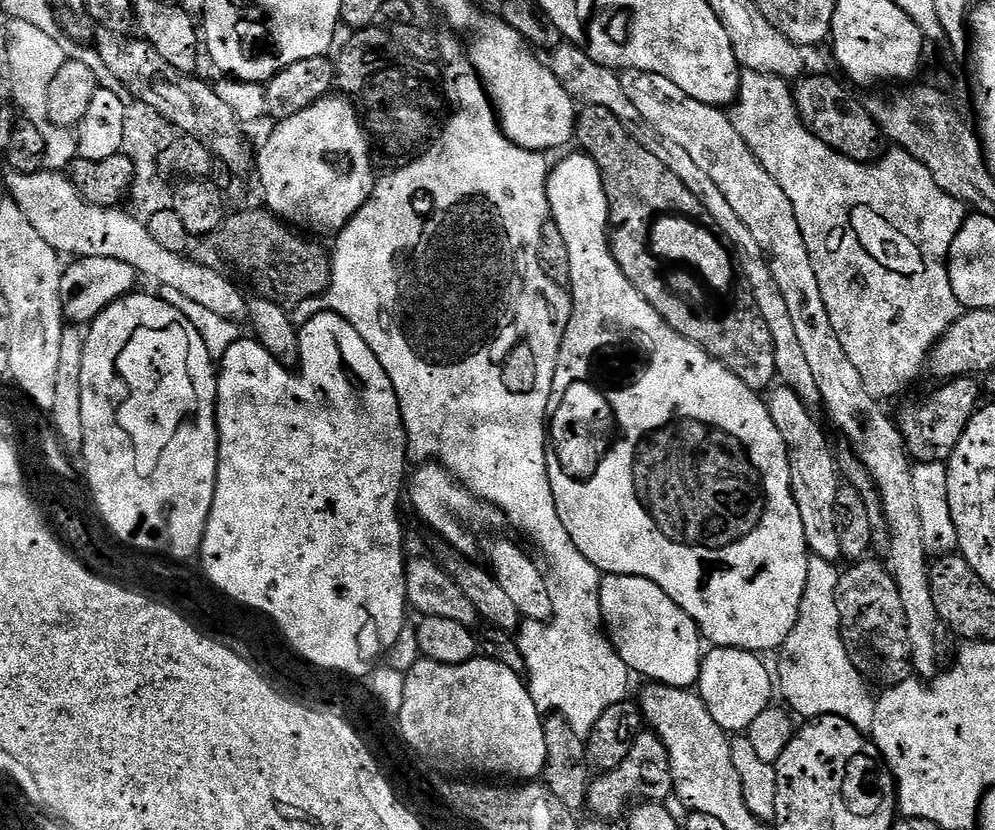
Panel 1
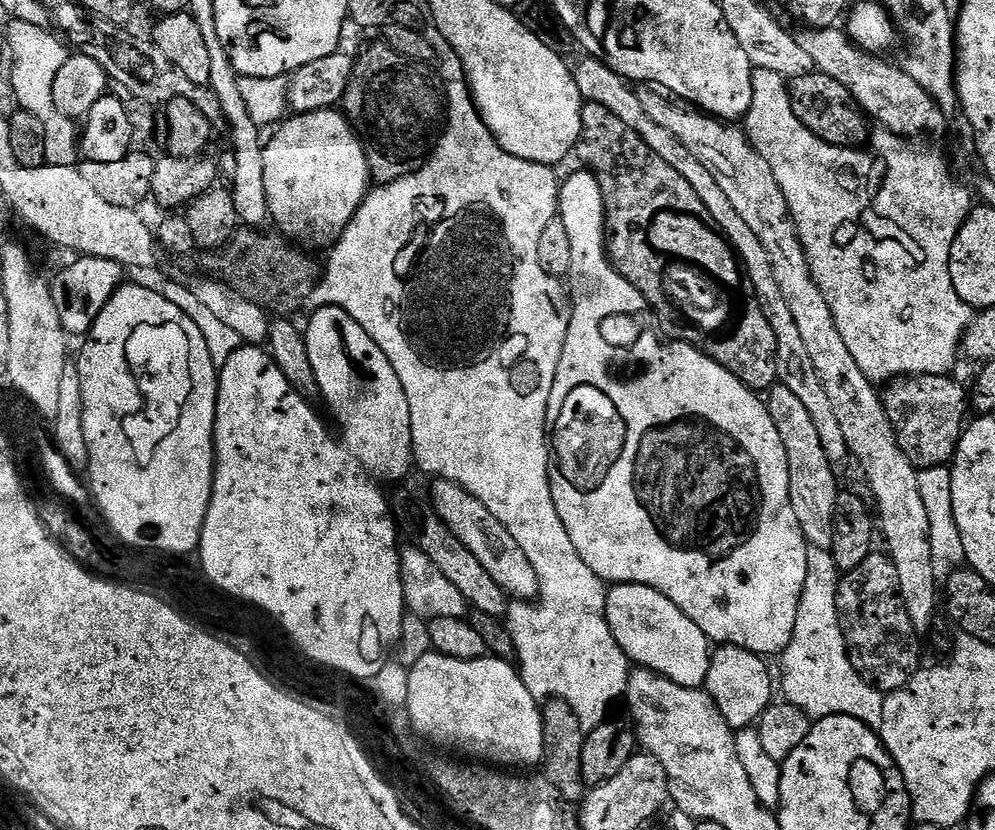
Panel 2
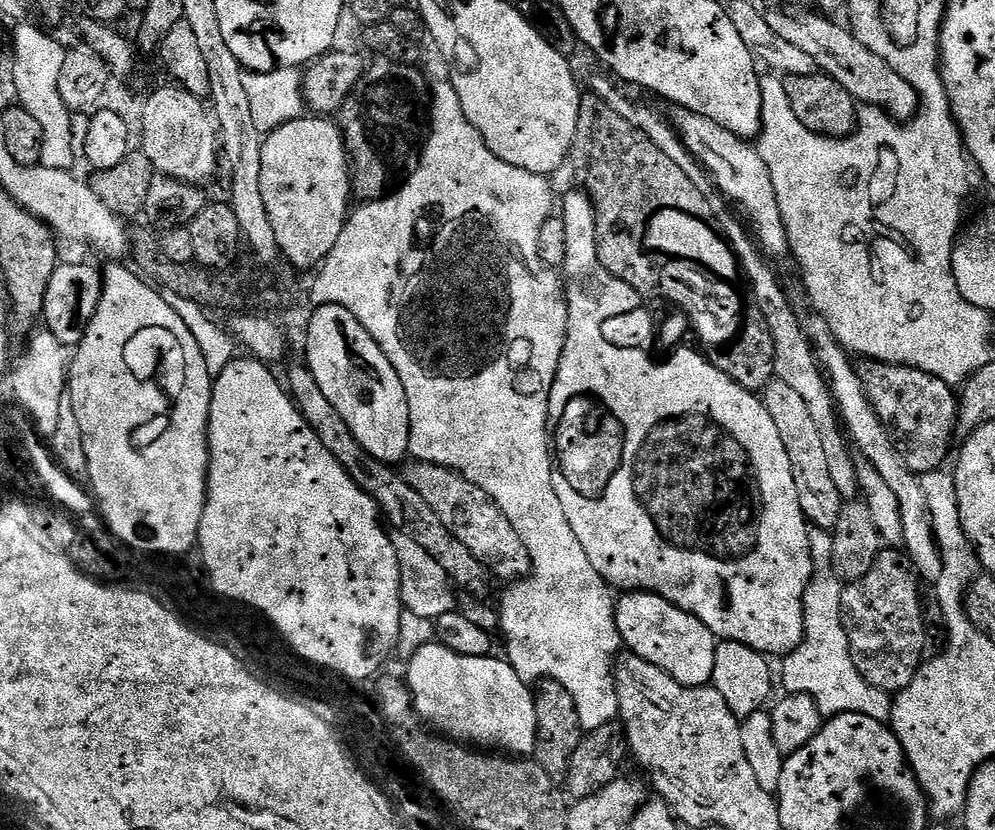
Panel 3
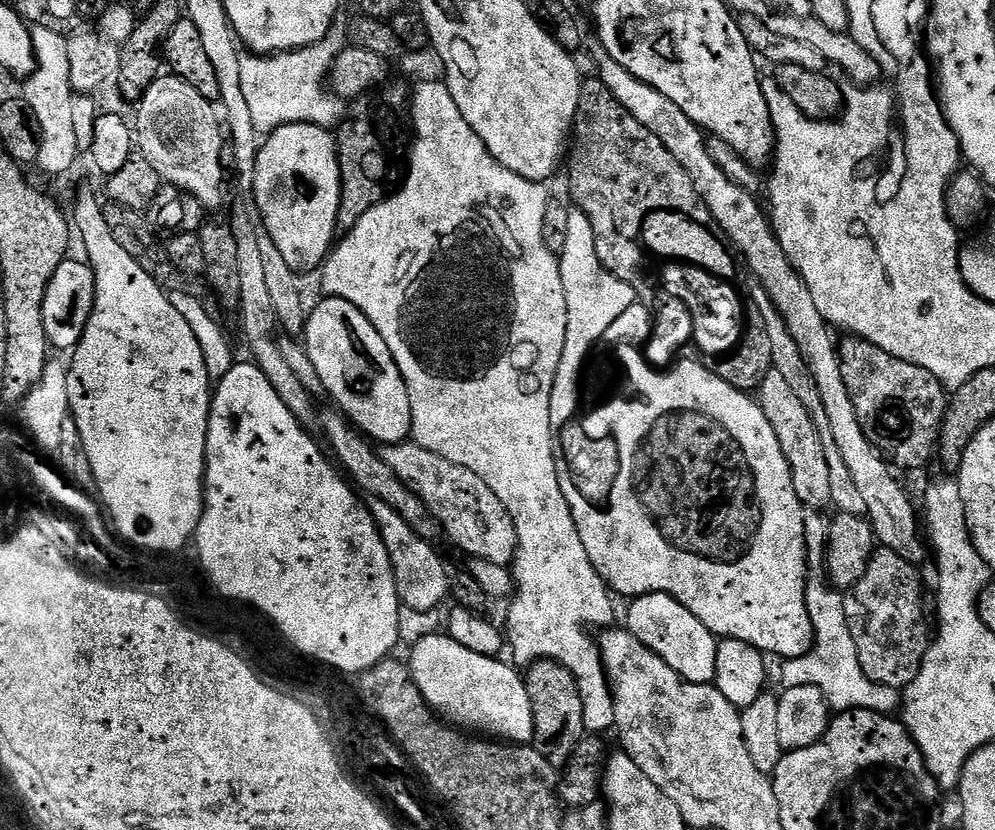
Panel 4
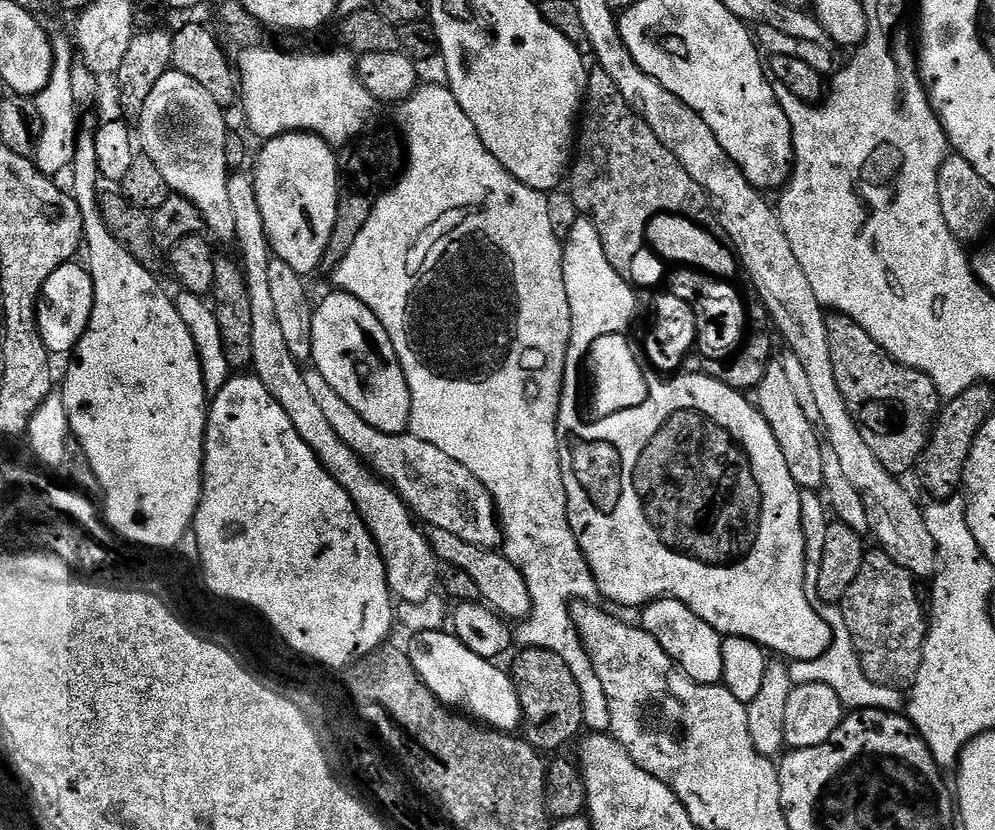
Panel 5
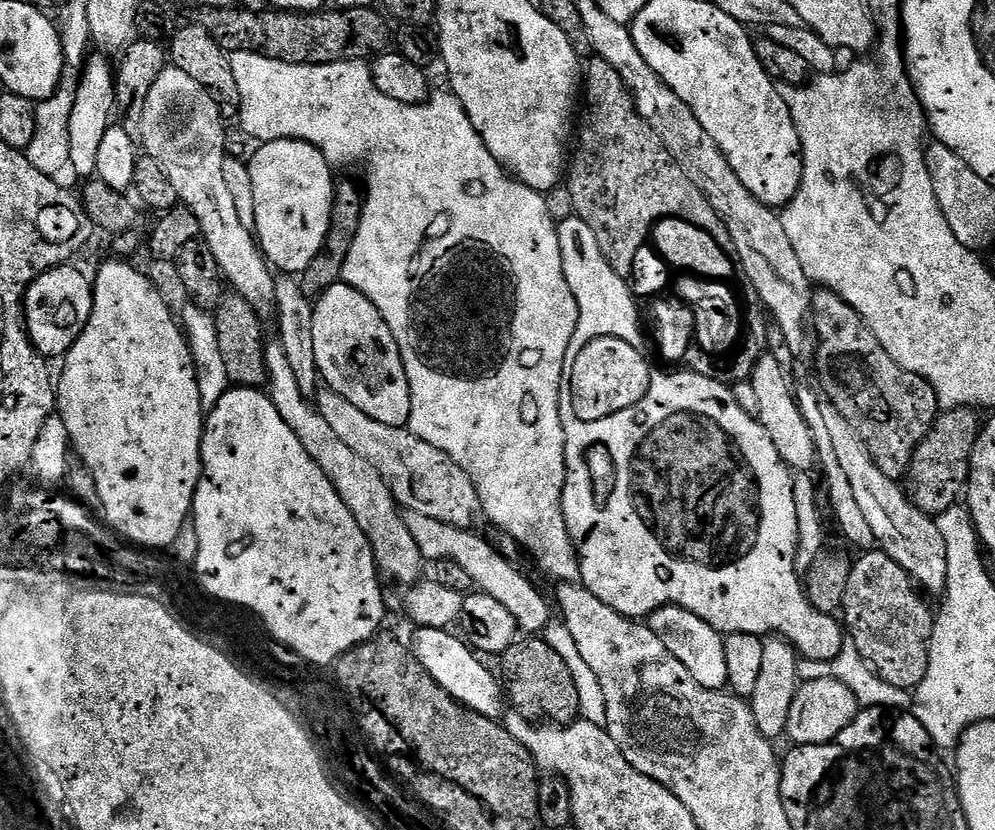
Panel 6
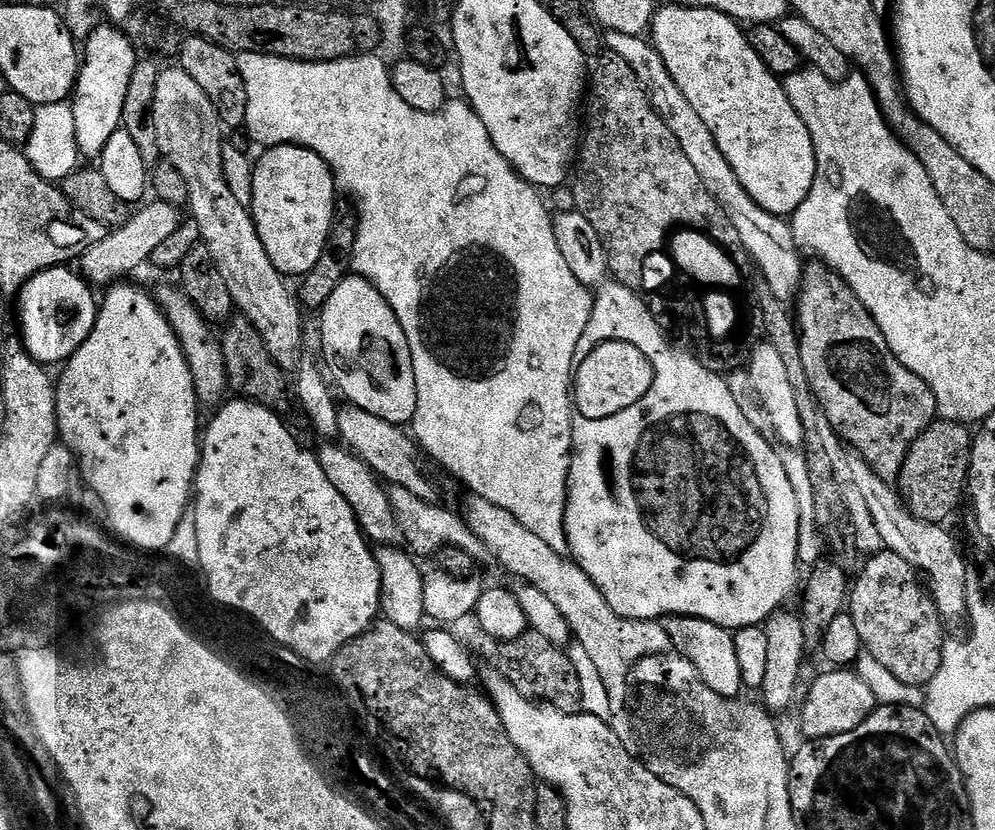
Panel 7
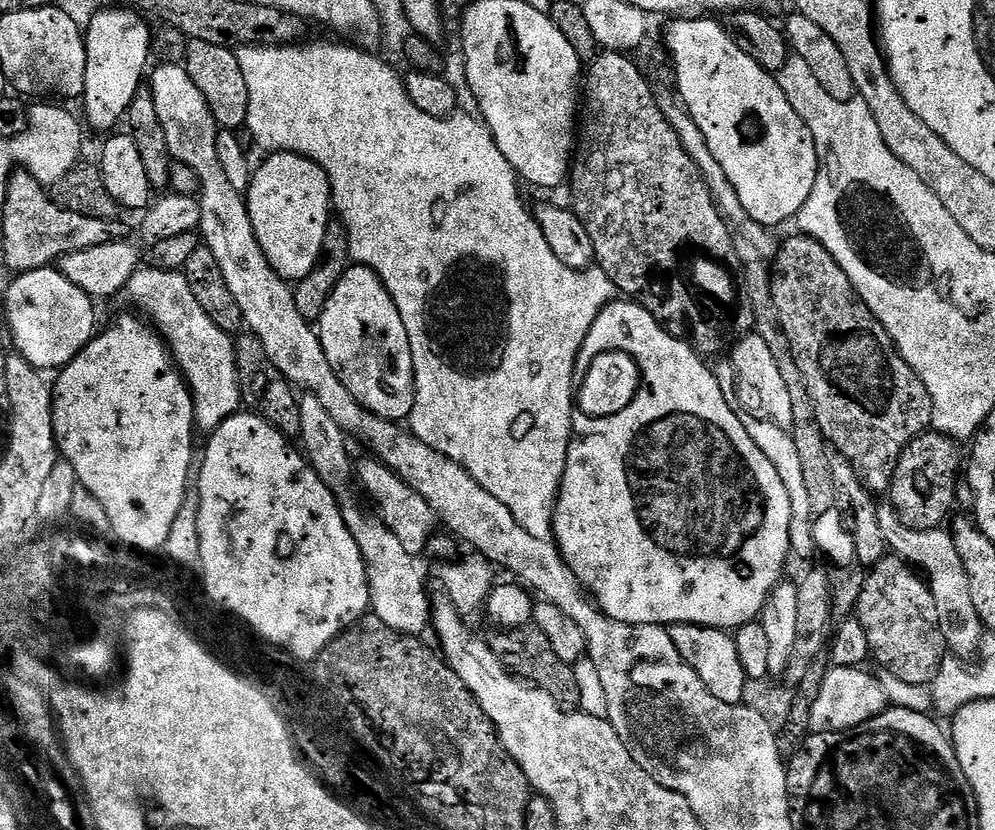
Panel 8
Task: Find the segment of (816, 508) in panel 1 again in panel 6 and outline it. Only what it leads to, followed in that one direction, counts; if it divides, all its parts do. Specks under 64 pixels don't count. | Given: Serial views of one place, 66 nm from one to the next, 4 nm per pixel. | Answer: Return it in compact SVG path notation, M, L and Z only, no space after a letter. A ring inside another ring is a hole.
M766 354L754 366L750 387L752 387L752 396L756 399L755 415L760 421L760 425L770 434L778 454L783 458L789 469L796 474L808 474L817 467L818 453L816 443L812 437L810 426L806 418L802 418L802 410L796 403L796 394L793 381L779 364L778 358Z

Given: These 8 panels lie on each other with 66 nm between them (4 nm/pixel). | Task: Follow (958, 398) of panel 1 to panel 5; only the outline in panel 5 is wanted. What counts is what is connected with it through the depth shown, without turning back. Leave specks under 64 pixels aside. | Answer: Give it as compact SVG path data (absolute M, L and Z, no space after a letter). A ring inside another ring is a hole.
M832 314L827 321L838 390L842 390L854 422L860 427L862 438L866 438L866 446L874 450L874 458L886 466L890 475L904 478L911 468L913 471L917 467L936 427L942 407L936 384L926 374L898 363L850 317Z

